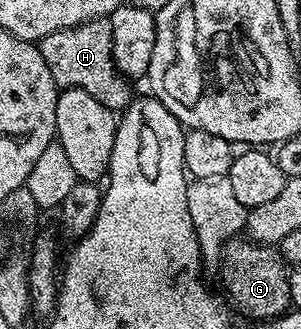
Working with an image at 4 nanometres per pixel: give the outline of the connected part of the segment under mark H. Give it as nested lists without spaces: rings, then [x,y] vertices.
[[[91,19],[88,23],[78,23],[76,27],[49,33],[49,37],[38,40],[37,46],[41,57],[45,57],[45,65],[49,65],[49,73],[53,73],[56,87],[85,89],[85,93],[97,97],[101,105],[116,113],[122,112],[131,102],[132,84],[127,76],[119,73],[115,62],[111,60],[113,37],[111,24],[107,19]]]

